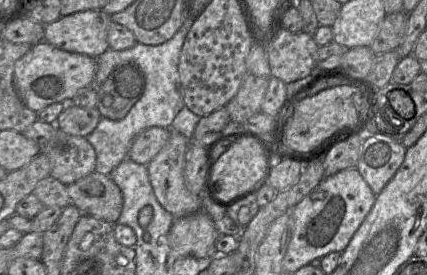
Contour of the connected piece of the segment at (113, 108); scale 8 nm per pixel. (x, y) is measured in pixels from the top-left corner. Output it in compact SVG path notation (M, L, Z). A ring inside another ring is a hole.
M189 16L173 37L162 44L146 45L137 42L135 46L120 51L108 48L96 58L97 70L92 86L97 93L97 108L101 117L96 128L85 138L95 150L97 172L109 175L129 157L136 136L153 126L169 128L175 116L185 106L178 64L184 40L193 22L194 18Z

